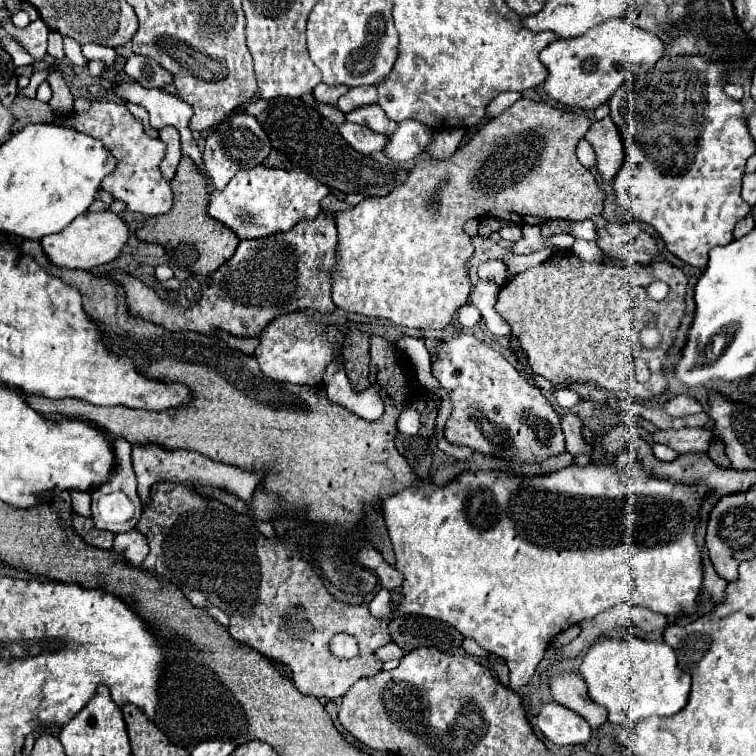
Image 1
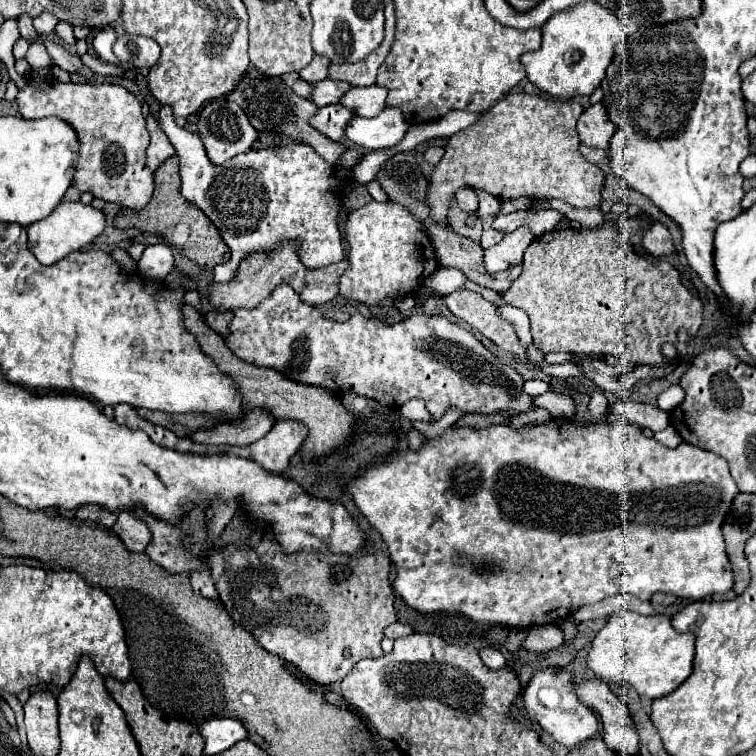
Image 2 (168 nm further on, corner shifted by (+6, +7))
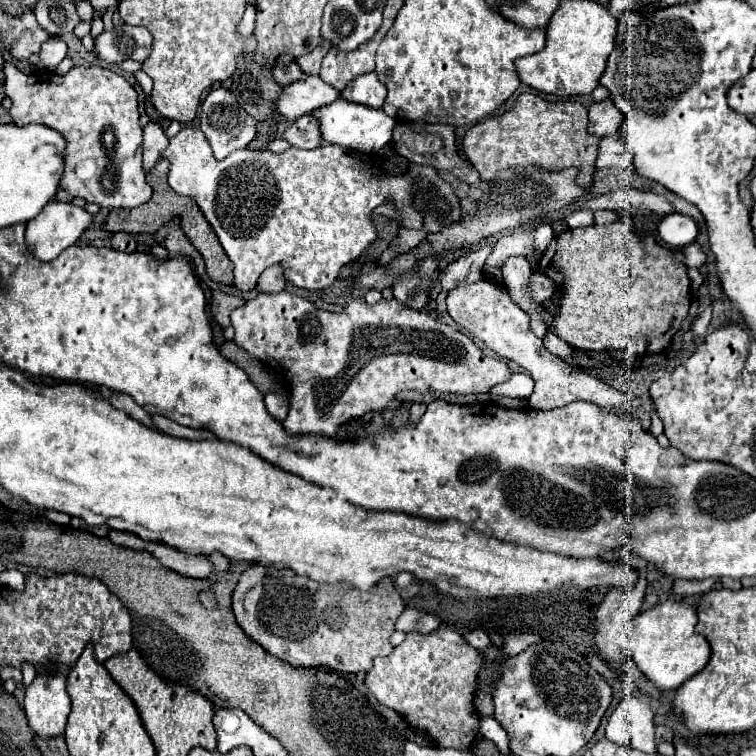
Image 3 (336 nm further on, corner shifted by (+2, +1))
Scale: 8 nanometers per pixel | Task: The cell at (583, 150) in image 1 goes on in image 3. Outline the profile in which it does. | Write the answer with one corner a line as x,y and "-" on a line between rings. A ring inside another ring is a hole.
619,134
601,138
599,152
597,152
597,168
623,168
623,170
635,174
633,156
629,156
629,150
621,142

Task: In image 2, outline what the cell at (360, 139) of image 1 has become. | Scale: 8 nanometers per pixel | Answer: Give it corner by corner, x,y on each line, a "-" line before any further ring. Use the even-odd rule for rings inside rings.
329,104
319,108
317,114
309,118
309,122
313,122
313,126
317,126
317,130
327,138
339,142
341,138
345,138
345,126
349,124
351,118
353,118
353,112
347,110
345,106

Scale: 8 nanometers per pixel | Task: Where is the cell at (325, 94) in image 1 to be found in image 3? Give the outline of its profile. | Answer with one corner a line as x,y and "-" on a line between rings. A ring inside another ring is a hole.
323,40
323,42
319,42
319,46
317,46
313,52
297,58
297,64
301,66
301,70
303,70
305,74
309,74
309,76
319,76
321,62
323,62
323,58
327,56
329,50
331,50
331,44

